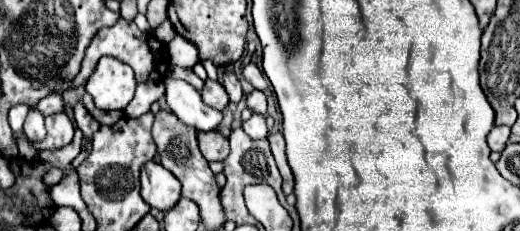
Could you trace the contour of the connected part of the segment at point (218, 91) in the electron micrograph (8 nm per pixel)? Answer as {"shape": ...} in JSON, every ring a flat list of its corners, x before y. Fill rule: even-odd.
{"shape":[[206,80,200,94,202,94,202,100,216,110,224,110,228,106,228,94,220,82]]}

